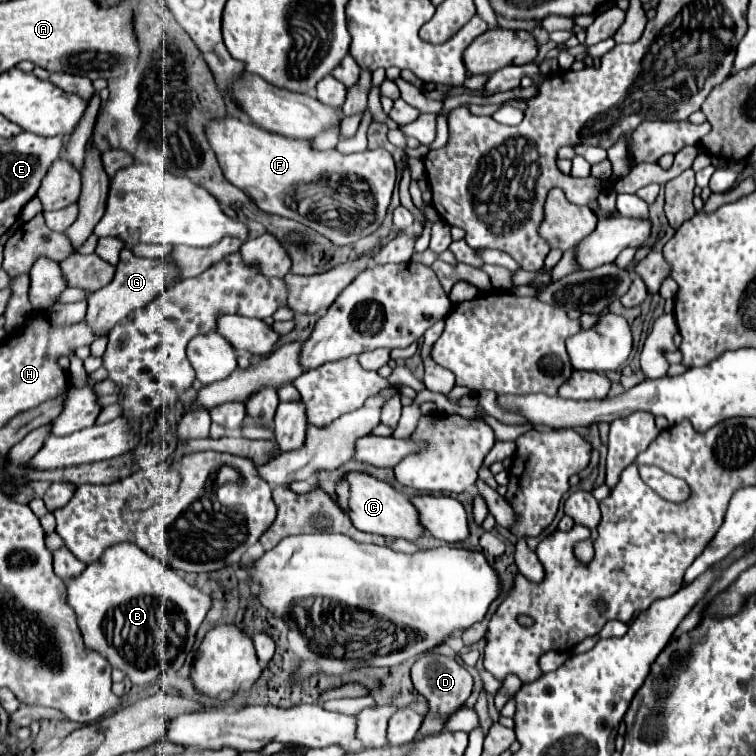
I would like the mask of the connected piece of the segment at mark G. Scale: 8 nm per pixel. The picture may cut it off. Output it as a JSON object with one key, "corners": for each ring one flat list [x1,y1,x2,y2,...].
{"corners":[[124,249,120,253,120,263,116,265,114,279,106,287,102,287,100,291,96,291,88,297,88,311,86,311,84,323,92,329,92,333,96,337,106,337,118,321,122,321,134,309,146,307,162,291,166,291,170,285,174,285,176,279,178,279,178,267,174,265,174,261,170,257,142,259,142,257,136,257,130,249]]}

